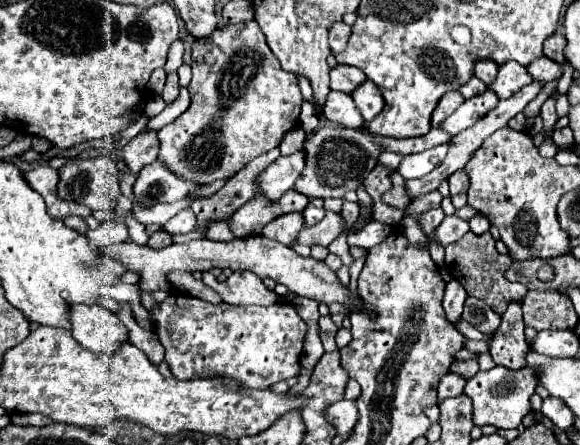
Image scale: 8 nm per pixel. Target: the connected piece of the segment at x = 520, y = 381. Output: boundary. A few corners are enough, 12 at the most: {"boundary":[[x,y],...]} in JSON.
{"boundary":[[493,367],[463,389],[473,423],[517,429],[537,371]]}

